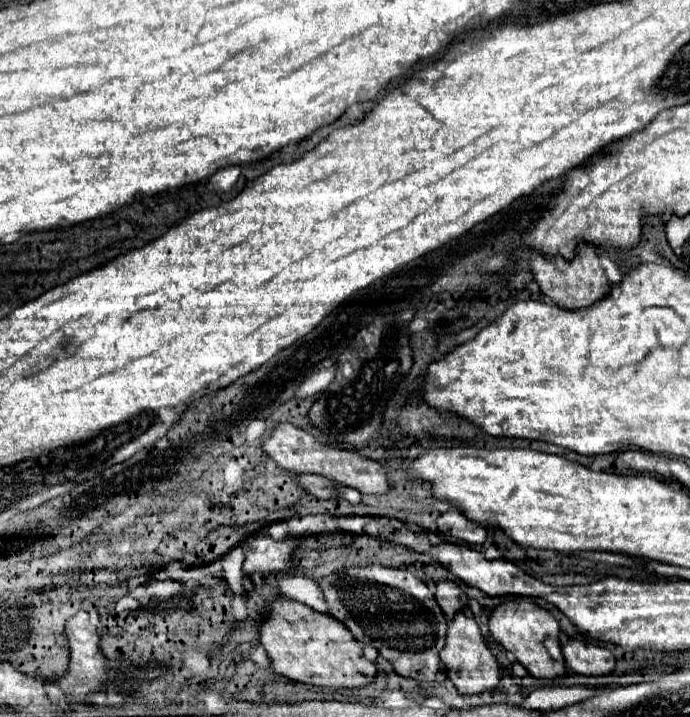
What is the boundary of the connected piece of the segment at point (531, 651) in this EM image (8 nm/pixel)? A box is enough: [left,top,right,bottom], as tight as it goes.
[489,597,567,677]

